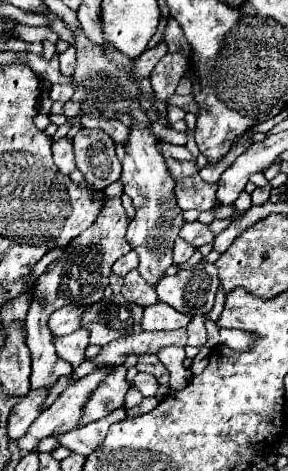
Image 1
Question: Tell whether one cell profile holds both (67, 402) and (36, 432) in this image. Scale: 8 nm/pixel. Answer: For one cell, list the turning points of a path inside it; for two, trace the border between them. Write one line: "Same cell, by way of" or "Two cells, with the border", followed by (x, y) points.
Same cell, by way of (55, 422)

